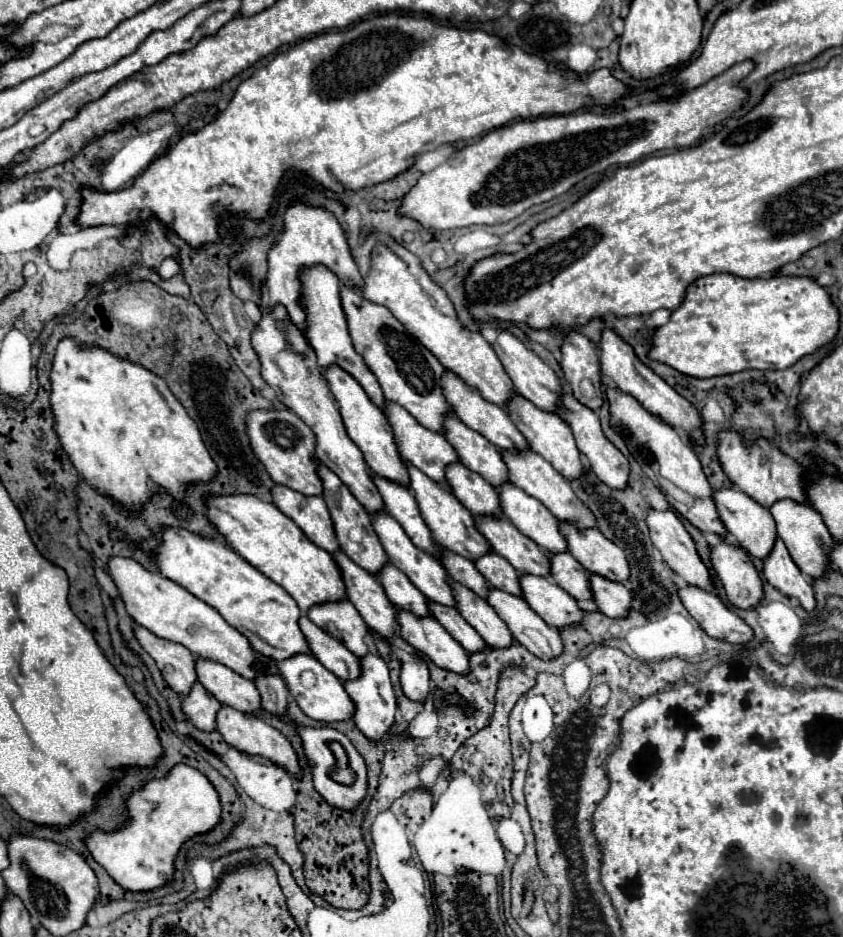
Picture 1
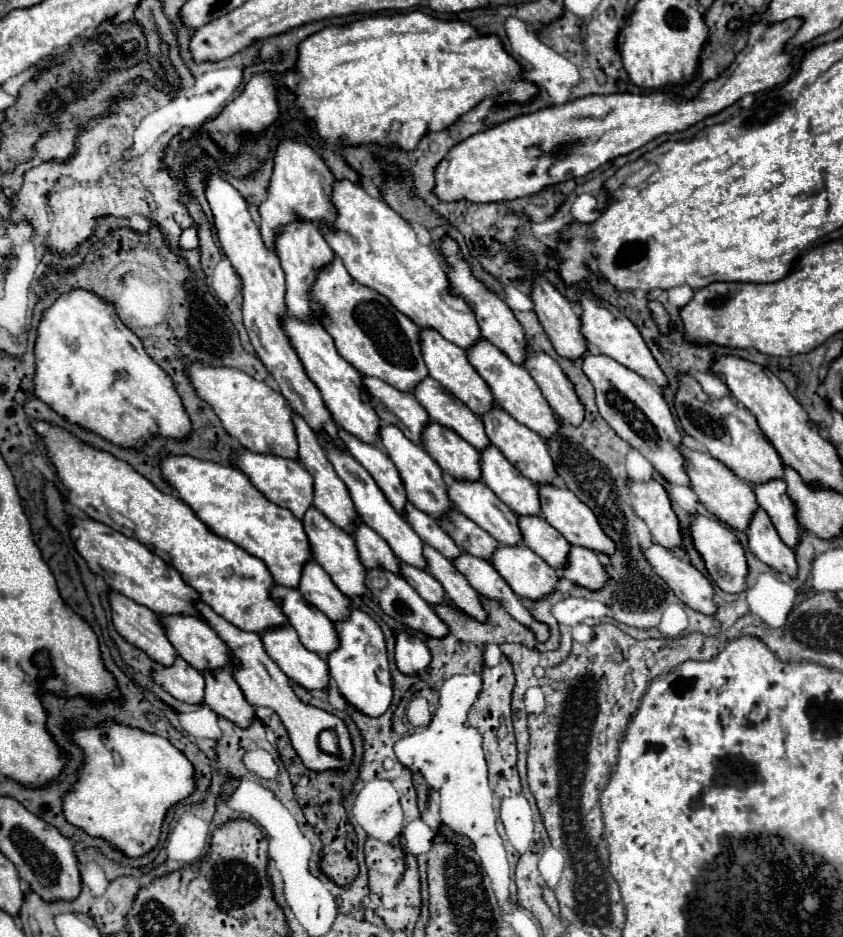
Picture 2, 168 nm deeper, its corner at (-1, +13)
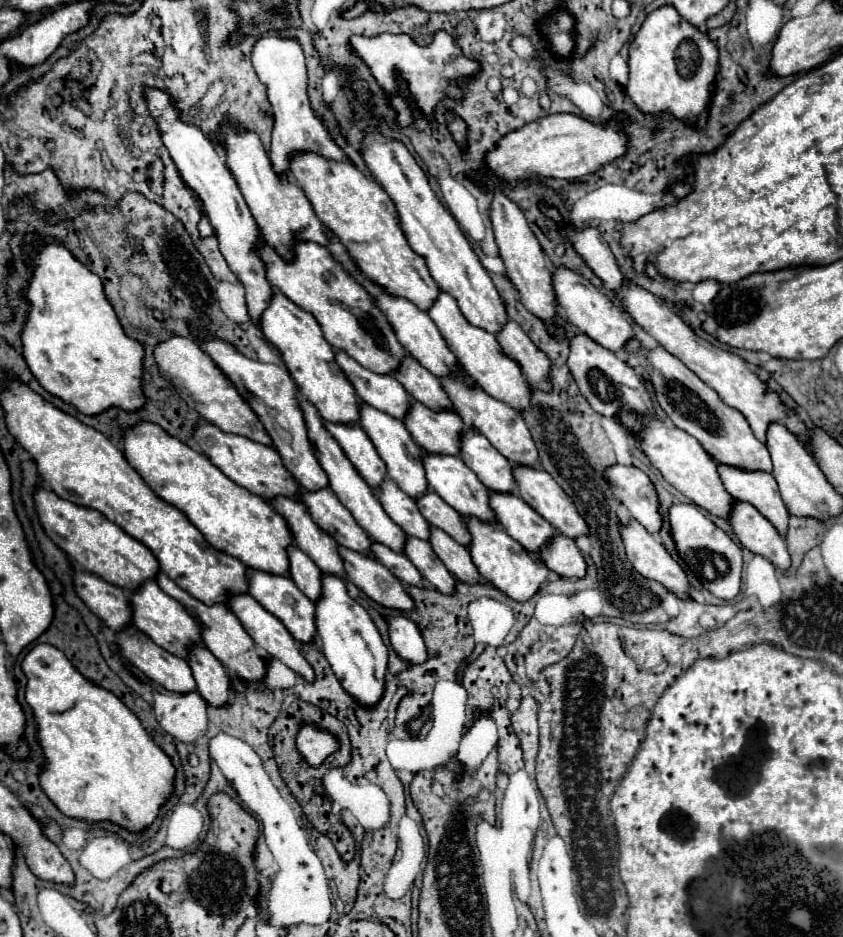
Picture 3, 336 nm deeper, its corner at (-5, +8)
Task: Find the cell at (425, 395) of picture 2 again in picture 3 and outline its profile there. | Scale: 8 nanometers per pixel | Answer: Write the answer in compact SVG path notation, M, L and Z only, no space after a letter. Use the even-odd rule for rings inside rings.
M404 357L400 363L400 369L392 371L392 375L404 385L404 389L418 399L420 403L428 405L430 409L452 409L452 403L448 395L444 393L440 379L432 375L428 369L424 369L414 357Z

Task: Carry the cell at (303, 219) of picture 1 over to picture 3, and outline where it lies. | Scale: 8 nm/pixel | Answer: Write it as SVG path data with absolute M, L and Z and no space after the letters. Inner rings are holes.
M262 37L252 47L252 65L258 73L260 81L266 85L268 101L274 111L274 131L272 131L272 147L270 159L276 173L286 173L290 163L290 153L298 149L316 151L328 159L342 161L346 153L332 141L322 121L316 117L314 109L310 107L310 99L306 93L308 75L306 75L306 59L300 43L292 37Z

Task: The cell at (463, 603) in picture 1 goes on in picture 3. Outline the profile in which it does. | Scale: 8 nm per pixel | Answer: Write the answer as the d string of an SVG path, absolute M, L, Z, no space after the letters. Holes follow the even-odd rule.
M406 537L404 539L404 555L414 563L414 567L420 571L420 575L440 593L454 593L456 579L450 575L450 571L444 567L444 563L434 555L428 541Z

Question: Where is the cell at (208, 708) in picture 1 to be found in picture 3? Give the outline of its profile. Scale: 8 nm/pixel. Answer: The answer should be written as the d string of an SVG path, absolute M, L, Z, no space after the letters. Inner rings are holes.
M132 625L124 627L122 631L116 633L118 637L118 647L120 647L120 655L124 655L128 661L132 661L134 667L138 667L148 679L156 681L158 685L162 685L168 691L174 693L188 693L188 691L196 691L196 681L192 677L192 671L186 663L186 659L180 659L168 651L164 651L162 647L158 647L148 635L140 633L138 629L134 629Z

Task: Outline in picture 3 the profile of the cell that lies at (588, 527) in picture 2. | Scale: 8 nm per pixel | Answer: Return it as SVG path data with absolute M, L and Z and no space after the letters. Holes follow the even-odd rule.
M514 465L514 481L516 481L516 493L532 507L536 509L556 531L560 531L562 535L574 539L578 535L586 535L588 533L588 525L584 523L584 519L578 515L576 507L572 505L572 499L560 489L560 485L556 481L552 481L550 473L546 473L540 467L528 467L528 465Z

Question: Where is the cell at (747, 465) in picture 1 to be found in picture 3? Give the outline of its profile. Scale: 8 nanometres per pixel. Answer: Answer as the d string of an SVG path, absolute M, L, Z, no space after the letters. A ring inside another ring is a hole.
M634 337L624 345L624 351L628 353L628 365L640 367L642 377L648 379L654 387L658 405L666 411L670 421L690 433L698 443L720 463L740 467L746 471L772 471L770 453L764 443L760 443L744 415L732 407L728 407L714 389L710 389L696 373L692 373L680 359L670 355L664 347L644 349L642 343Z

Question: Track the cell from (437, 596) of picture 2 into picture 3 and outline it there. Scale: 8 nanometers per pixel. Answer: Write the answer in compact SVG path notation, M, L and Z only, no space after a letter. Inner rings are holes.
M372 541L370 545L370 553L386 567L392 571L392 575L396 575L404 585L418 585L422 587L422 575L418 573L418 569L406 559L406 555L402 553L396 553L392 549L388 549L386 545L378 543L378 541Z

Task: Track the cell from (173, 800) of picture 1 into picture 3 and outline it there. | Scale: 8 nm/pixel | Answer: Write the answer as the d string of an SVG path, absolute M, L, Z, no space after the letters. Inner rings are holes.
M38 643L38 645L34 645L34 647L26 653L26 657L22 659L20 667L22 667L22 671L24 671L26 679L28 679L24 697L26 697L26 703L28 703L30 709L32 709L34 723L36 723L36 739L38 739L38 745L42 747L44 761L46 761L44 767L42 767L42 771L40 771L40 787L42 787L44 793L50 797L50 801L52 801L64 815L74 817L74 819L86 819L86 821L104 821L104 819L108 819L108 821L118 823L118 825L122 825L122 827L126 827L126 829L130 829L130 831L140 831L140 829L144 829L144 827L148 827L148 825L156 819L160 805L162 805L162 803L168 799L168 795L172 793L172 785L174 785L174 765L172 765L170 757L152 741L152 737L150 737L150 735L146 733L146 729L140 725L138 717L136 717L114 693L108 693L106 689L100 689L100 685L88 681L88 679L66 659L66 655L64 655L60 649L56 649L54 645L48 645L48 643Z

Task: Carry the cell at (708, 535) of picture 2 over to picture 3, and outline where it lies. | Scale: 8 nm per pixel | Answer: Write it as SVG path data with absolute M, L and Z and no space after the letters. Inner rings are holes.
M674 503L668 509L668 521L670 521L670 535L676 543L678 555L690 567L690 571L700 579L704 589L708 589L712 595L724 601L732 601L740 593L740 583L742 583L740 547L720 527L716 527L694 503Z

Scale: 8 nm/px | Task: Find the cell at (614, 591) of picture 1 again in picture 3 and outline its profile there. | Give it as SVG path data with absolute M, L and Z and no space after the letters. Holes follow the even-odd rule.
M556 533L540 551L538 551L542 563L558 573L560 577L584 577L586 563L582 559L582 553L578 551L574 539L564 537L562 533Z

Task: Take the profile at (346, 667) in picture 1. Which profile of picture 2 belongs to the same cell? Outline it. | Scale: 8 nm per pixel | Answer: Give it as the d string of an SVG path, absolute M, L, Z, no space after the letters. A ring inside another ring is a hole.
M274 586L272 596L282 600L282 610L288 616L290 626L298 632L300 642L318 654L330 654L340 648L340 638L334 622L318 608L308 604L298 590Z

